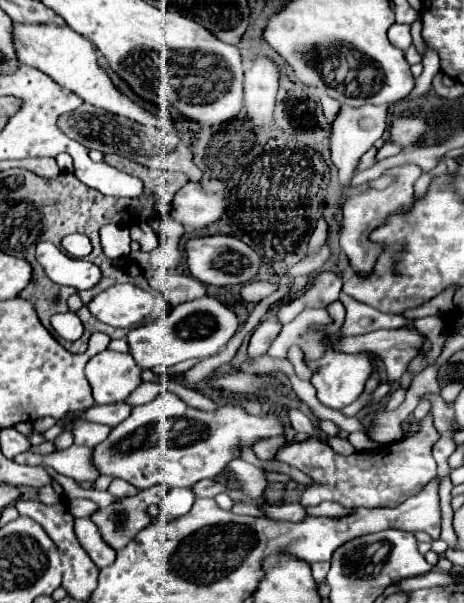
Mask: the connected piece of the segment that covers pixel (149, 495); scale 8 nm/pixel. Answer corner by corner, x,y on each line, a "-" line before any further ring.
153,486
141,490
137,496
121,498
119,502
101,508
91,516
91,520
99,526
101,536
113,550
125,548
129,540
135,538
139,530
151,524
151,516
145,512
149,504
161,504
167,496
167,486

